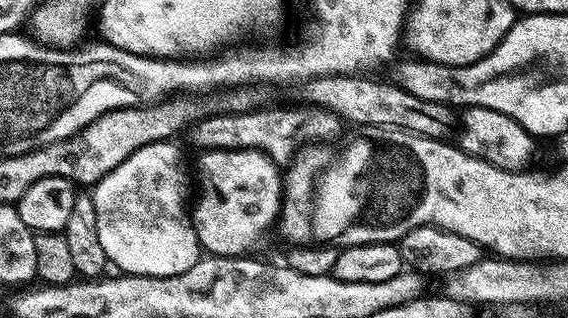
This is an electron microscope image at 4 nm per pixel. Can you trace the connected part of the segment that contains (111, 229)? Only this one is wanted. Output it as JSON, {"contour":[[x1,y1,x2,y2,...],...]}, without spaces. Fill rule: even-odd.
{"contour":[[162,141,152,143,143,149,139,149,135,153,131,153,131,157,127,157,127,161,123,161,115,169,111,169,111,173,107,173,107,177,103,177,92,188,91,194,93,204,95,205,95,221,99,225,99,245,103,245,103,253,106,260,110,264,117,266,118,272,126,275,154,275,155,277,171,277,179,273,187,273,187,269,191,269,191,265,195,265,198,259,202,258,203,248,198,243,196,229,193,227,193,220,190,212,186,209,185,202,189,199,189,179,185,176,185,163,181,160,181,151,176,147,176,142]]}

